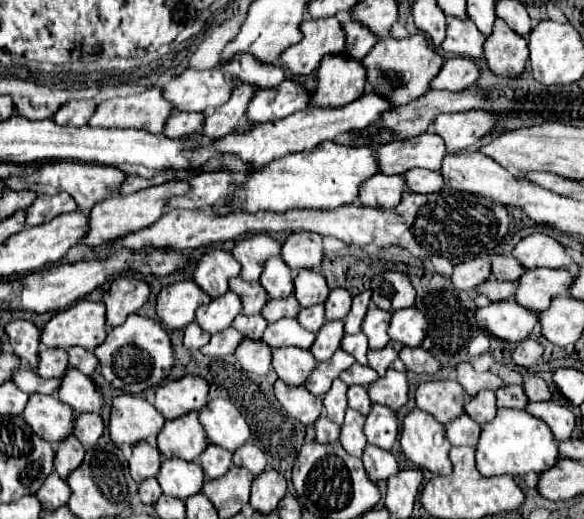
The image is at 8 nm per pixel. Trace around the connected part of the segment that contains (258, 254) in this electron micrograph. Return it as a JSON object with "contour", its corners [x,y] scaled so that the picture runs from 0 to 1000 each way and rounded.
{"contour":[[[452,449],[428,453],[404,468],[397,491],[414,511],[411,534],[418,534],[421,541],[442,541],[452,522],[452,507],[462,495],[479,491],[479,468],[473,468],[466,457]]]}

